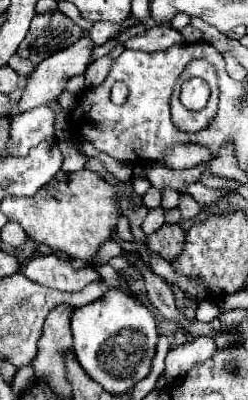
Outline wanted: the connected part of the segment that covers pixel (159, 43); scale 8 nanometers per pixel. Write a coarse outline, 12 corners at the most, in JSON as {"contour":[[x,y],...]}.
{"contour":[[171,25],[149,27],[123,47],[133,51],[165,51],[183,43]]}

